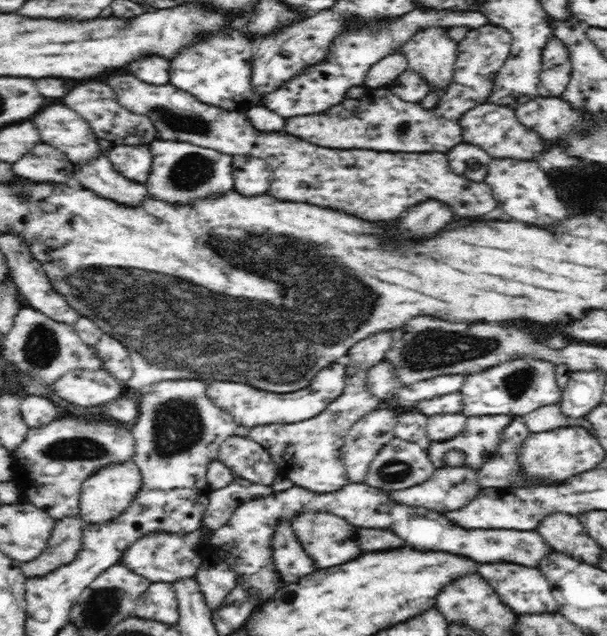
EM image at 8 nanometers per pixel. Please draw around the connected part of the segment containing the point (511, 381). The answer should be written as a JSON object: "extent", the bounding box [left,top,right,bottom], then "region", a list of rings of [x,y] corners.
{"extent":[459,357,562,416],"region":[[[521,357],[493,366],[493,370],[465,376],[465,384],[459,390],[463,394],[463,412],[467,416],[506,414],[520,416],[541,406],[557,404],[562,397],[555,379],[556,366],[543,359]]]}

